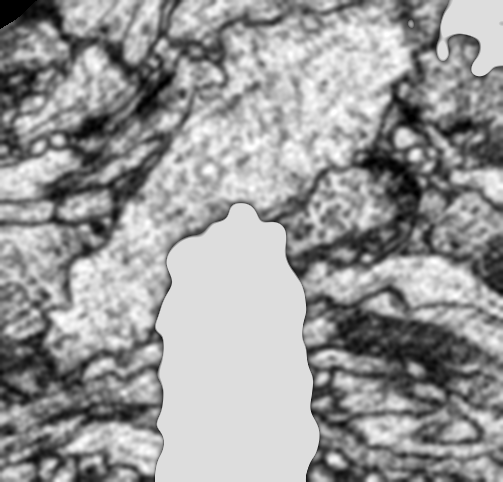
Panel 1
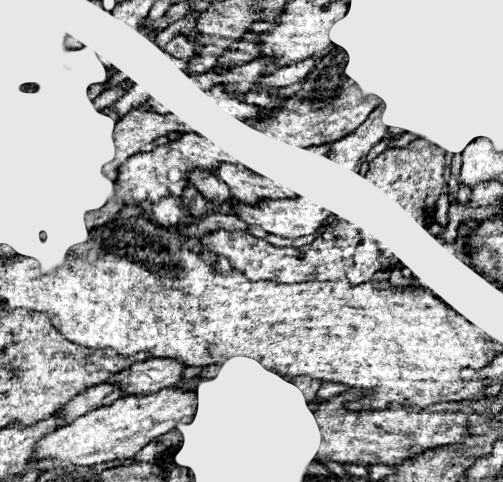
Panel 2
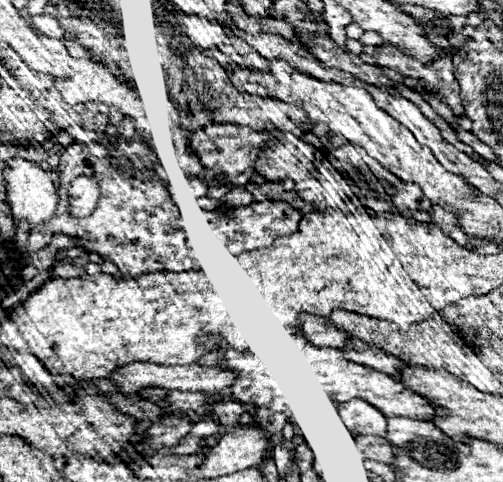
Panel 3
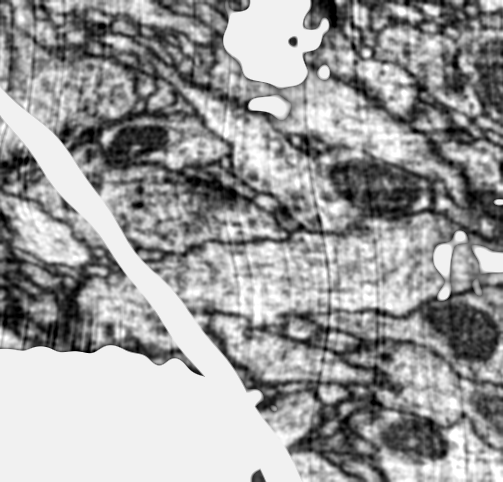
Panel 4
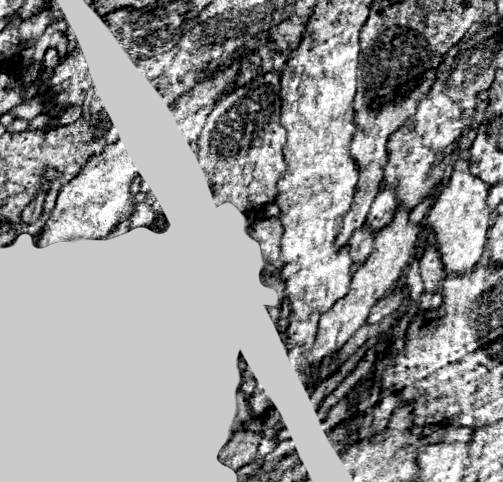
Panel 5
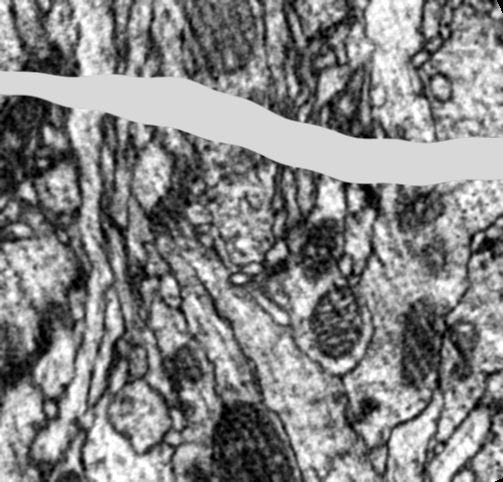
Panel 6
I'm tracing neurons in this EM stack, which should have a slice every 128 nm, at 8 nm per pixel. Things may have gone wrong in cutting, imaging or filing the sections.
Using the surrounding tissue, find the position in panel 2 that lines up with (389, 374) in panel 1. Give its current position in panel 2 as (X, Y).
(297, 59)

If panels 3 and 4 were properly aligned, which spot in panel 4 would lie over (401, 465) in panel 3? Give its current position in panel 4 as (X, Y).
(401, 458)

